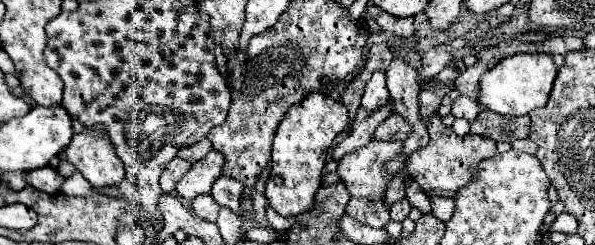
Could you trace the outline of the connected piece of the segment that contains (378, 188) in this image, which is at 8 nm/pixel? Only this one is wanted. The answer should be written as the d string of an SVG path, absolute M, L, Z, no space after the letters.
M371 140L359 152L343 156L337 174L351 196L375 198L385 196L389 180L381 176L381 166L399 154L401 142Z

